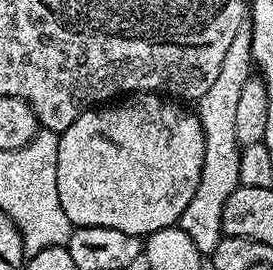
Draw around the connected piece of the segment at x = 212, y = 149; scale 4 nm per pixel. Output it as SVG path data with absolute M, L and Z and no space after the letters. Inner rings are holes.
M249 16L238 24L237 35L233 37L229 51L220 56L222 67L217 79L214 80L213 87L196 102L198 106L196 113L203 126L206 152L203 153L203 170L198 192L195 193L194 199L187 206L178 224L203 254L210 254L224 236L221 228L222 210L225 208L225 202L229 199L230 193L234 192L240 183L238 176L240 145L236 138L235 114L237 114L237 103L239 103L242 87L253 75L255 48L253 20Z

